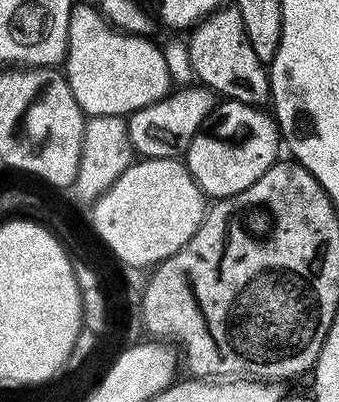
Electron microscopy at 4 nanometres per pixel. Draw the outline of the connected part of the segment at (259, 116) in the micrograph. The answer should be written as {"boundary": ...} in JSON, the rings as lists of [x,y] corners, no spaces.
{"boundary":[[[231,99],[214,106],[185,150],[183,162],[206,196],[216,201],[243,193],[243,189],[255,185],[255,181],[259,181],[259,177],[278,162],[277,150],[282,150],[282,147],[276,118],[268,110]]]}

